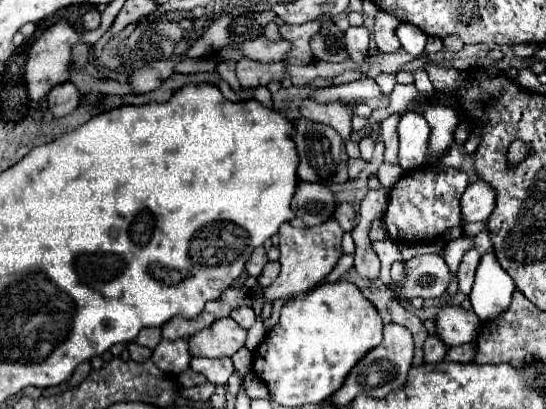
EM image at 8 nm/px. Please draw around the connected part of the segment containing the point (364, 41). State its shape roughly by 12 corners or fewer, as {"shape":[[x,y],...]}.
{"shape":[[349,26],[345,46],[351,60],[361,64],[369,48],[369,30]]}

